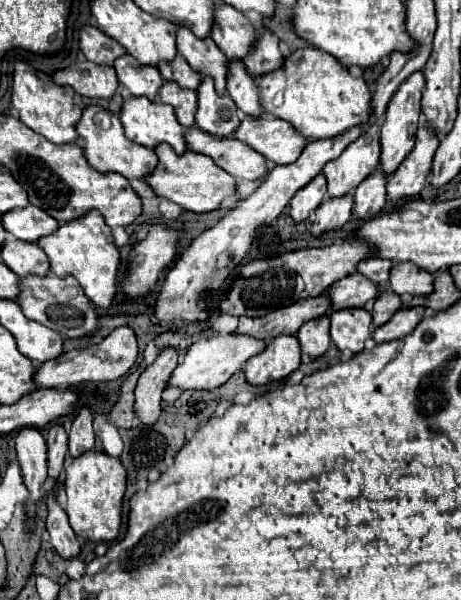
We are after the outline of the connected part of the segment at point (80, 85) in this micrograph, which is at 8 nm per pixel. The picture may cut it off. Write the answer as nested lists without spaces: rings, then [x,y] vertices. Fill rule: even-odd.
[[[75,62],[71,68],[55,72],[53,82],[71,86],[81,96],[105,100],[111,100],[119,86],[113,66],[99,66],[93,62]]]

